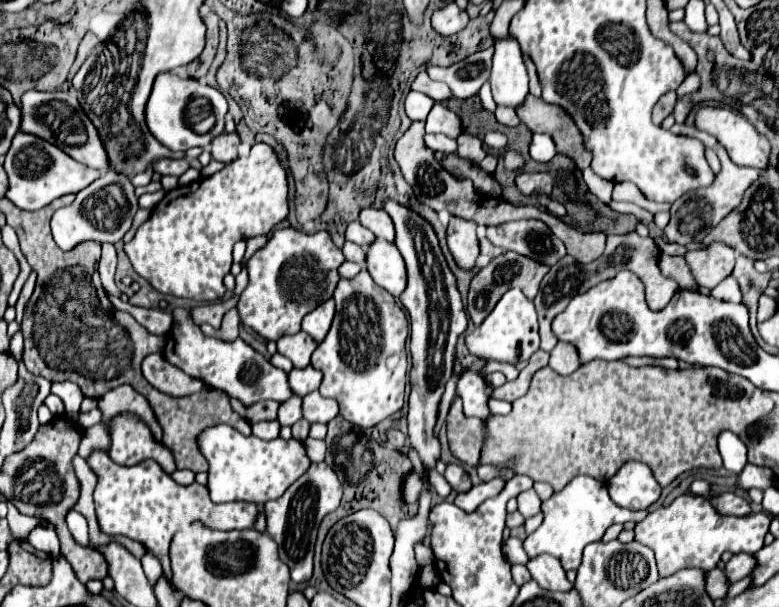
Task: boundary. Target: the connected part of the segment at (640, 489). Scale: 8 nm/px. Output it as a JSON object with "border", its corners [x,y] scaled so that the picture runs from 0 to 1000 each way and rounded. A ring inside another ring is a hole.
{"border":[[[819,759],[801,763],[788,786],[778,792],[786,825],[809,842],[832,839],[850,815],[850,802],[837,786],[837,773]]]}

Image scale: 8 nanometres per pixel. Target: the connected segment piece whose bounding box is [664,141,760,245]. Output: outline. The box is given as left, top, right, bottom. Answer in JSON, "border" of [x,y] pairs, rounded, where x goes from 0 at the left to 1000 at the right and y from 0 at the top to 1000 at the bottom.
{"border":[[[904,232],[904,239],[914,242],[922,252],[927,282],[911,308],[906,308],[901,315],[881,318],[875,328],[863,334],[863,348],[860,348],[863,361],[860,361],[858,374],[852,377],[858,400],[873,400],[873,404],[883,404],[888,397],[901,400],[901,394],[909,387],[909,377],[919,374],[935,351],[940,351],[940,344],[945,344],[945,338],[950,338],[950,331],[953,331],[958,311],[965,305],[965,298],[970,298],[970,292],[976,292],[976,282],[970,282],[970,278],[958,278],[958,275],[942,272],[922,232]]]}

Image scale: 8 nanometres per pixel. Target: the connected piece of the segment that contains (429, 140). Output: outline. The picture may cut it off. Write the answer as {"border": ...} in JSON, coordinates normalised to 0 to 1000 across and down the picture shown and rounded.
{"border":[[[547,219],[547,239],[555,242],[557,249],[565,249],[570,255],[578,255],[578,252],[585,252],[585,229],[578,229],[573,222],[552,222]]]}

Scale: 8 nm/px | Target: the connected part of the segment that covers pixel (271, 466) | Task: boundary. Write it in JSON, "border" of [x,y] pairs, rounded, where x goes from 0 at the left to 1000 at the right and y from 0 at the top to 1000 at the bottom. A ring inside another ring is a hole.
{"border":[[[275,700],[272,710],[264,707],[257,723],[257,743],[270,763],[267,776],[267,802],[280,812],[270,815],[275,829],[298,829],[298,825],[318,825],[339,832],[347,822],[357,822],[380,789],[385,789],[398,769],[398,753],[393,750],[390,730],[372,723],[349,723],[336,727],[326,717],[311,717],[295,700]]]}

